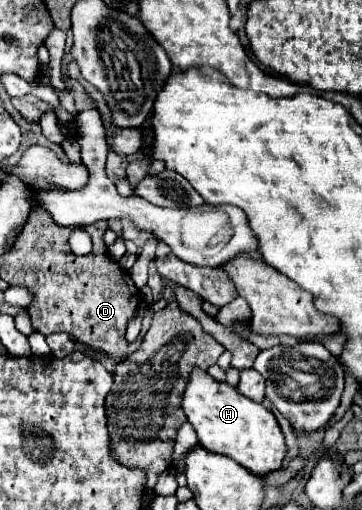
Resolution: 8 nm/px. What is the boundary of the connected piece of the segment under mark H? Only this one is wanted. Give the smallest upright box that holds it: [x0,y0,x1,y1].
[182,371,286,477]

